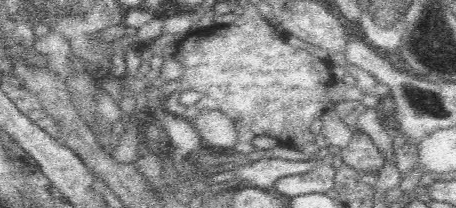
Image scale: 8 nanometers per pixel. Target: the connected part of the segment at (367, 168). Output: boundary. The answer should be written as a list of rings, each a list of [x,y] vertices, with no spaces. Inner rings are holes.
[[[360,131],[352,135],[350,142],[344,148],[341,148],[338,154],[343,158],[344,163],[359,173],[376,175],[385,161],[384,153],[380,151],[380,148],[373,143],[373,140],[369,136]]]

